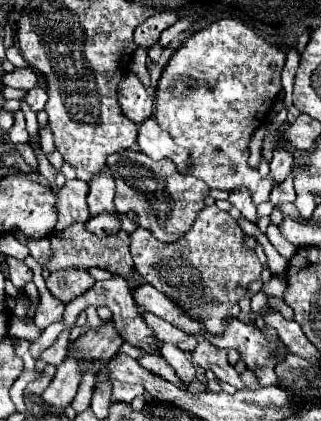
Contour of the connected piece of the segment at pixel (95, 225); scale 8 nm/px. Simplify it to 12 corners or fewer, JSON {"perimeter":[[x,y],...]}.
{"perimeter":[[106,213],[92,215],[84,225],[104,237],[120,229],[120,221]]}

